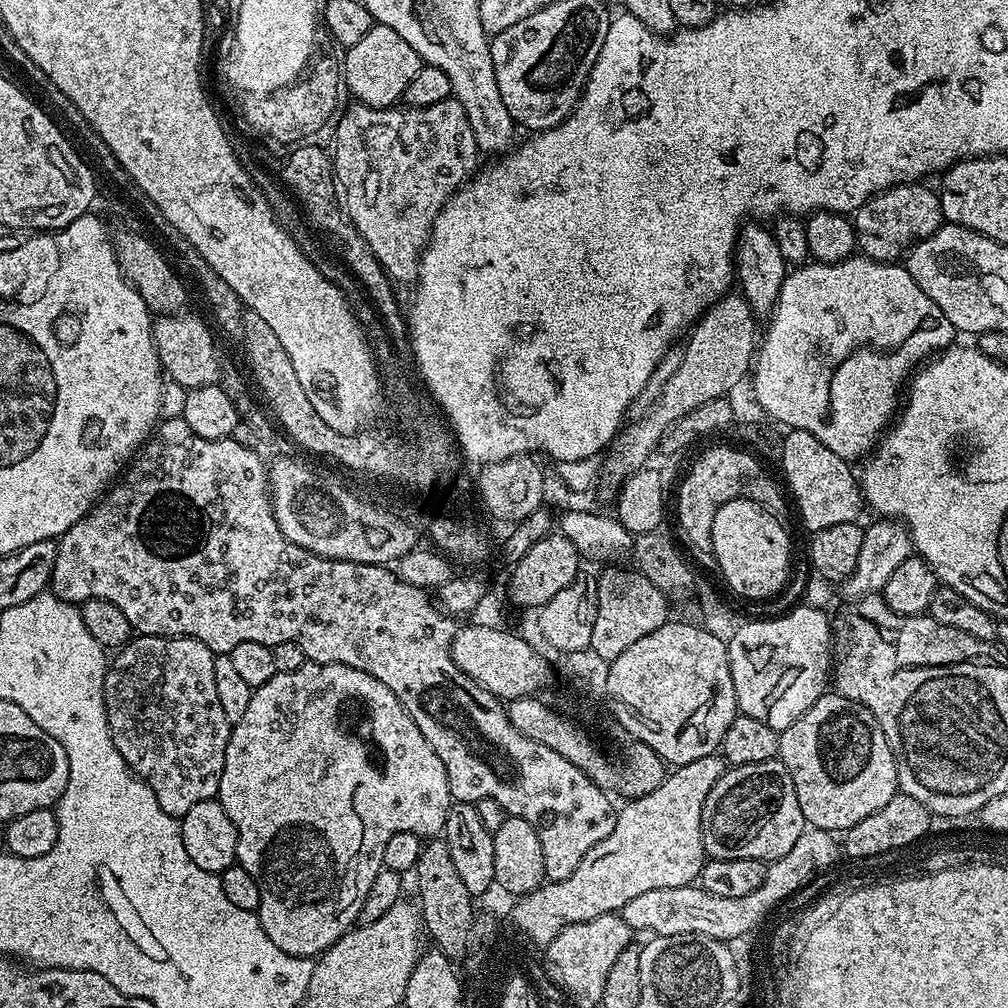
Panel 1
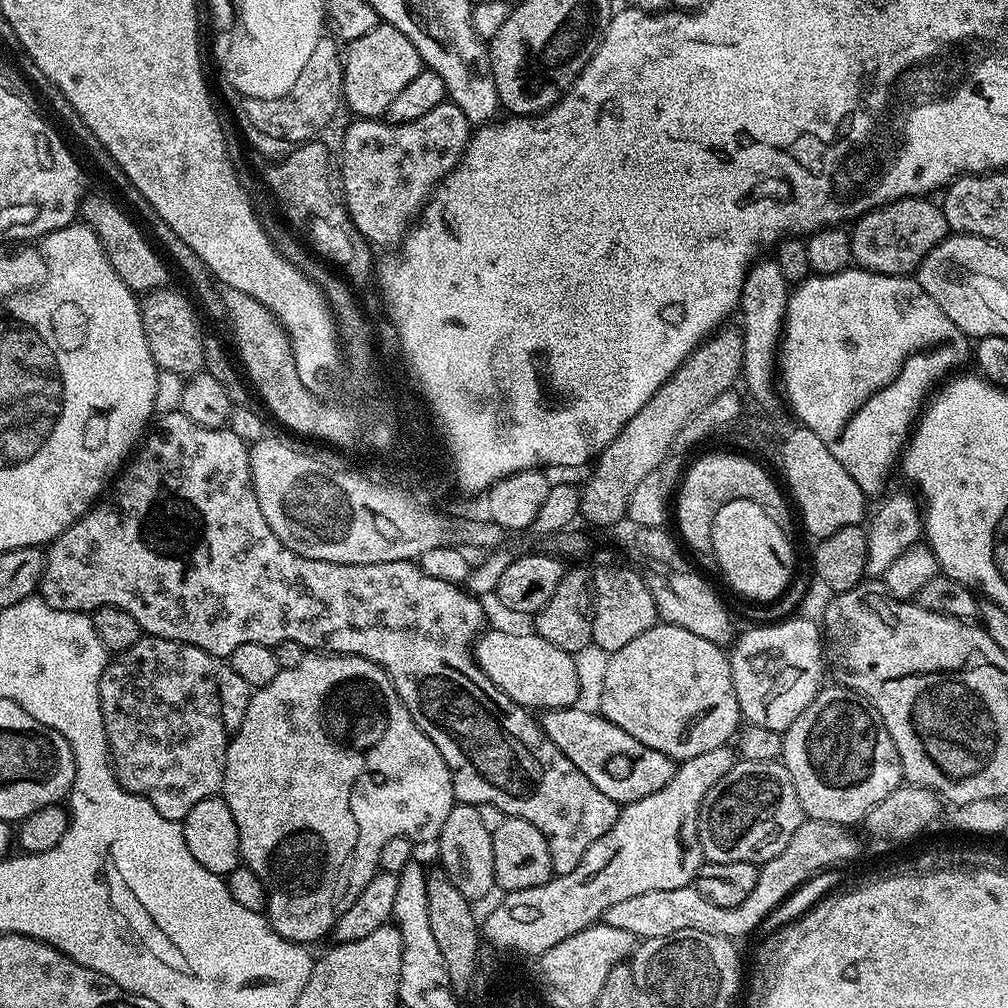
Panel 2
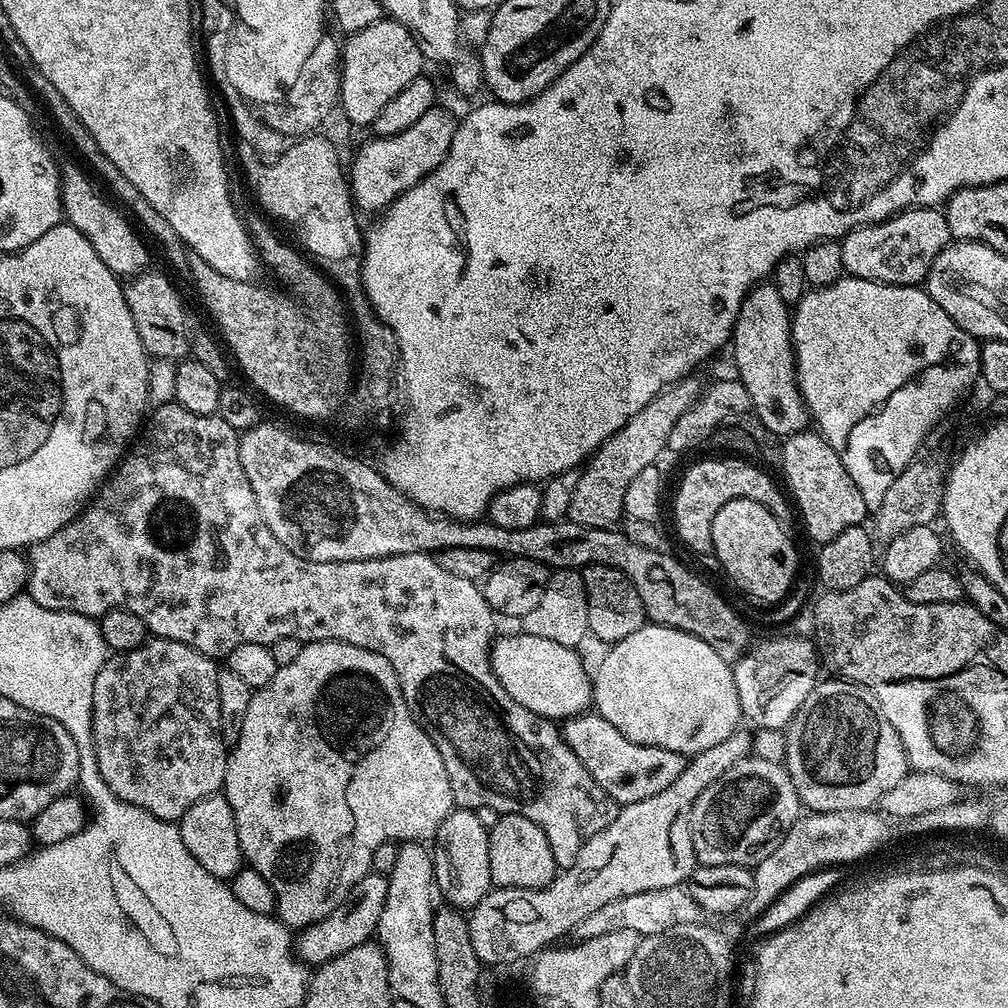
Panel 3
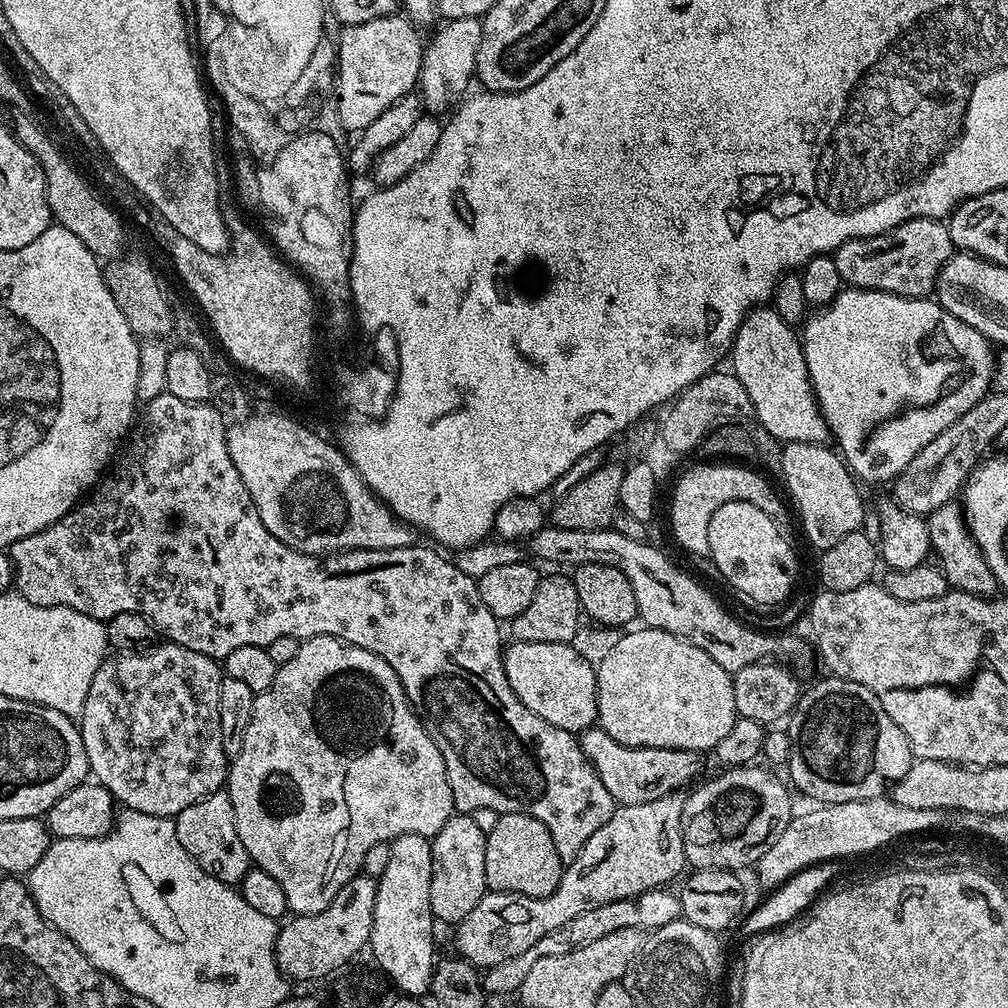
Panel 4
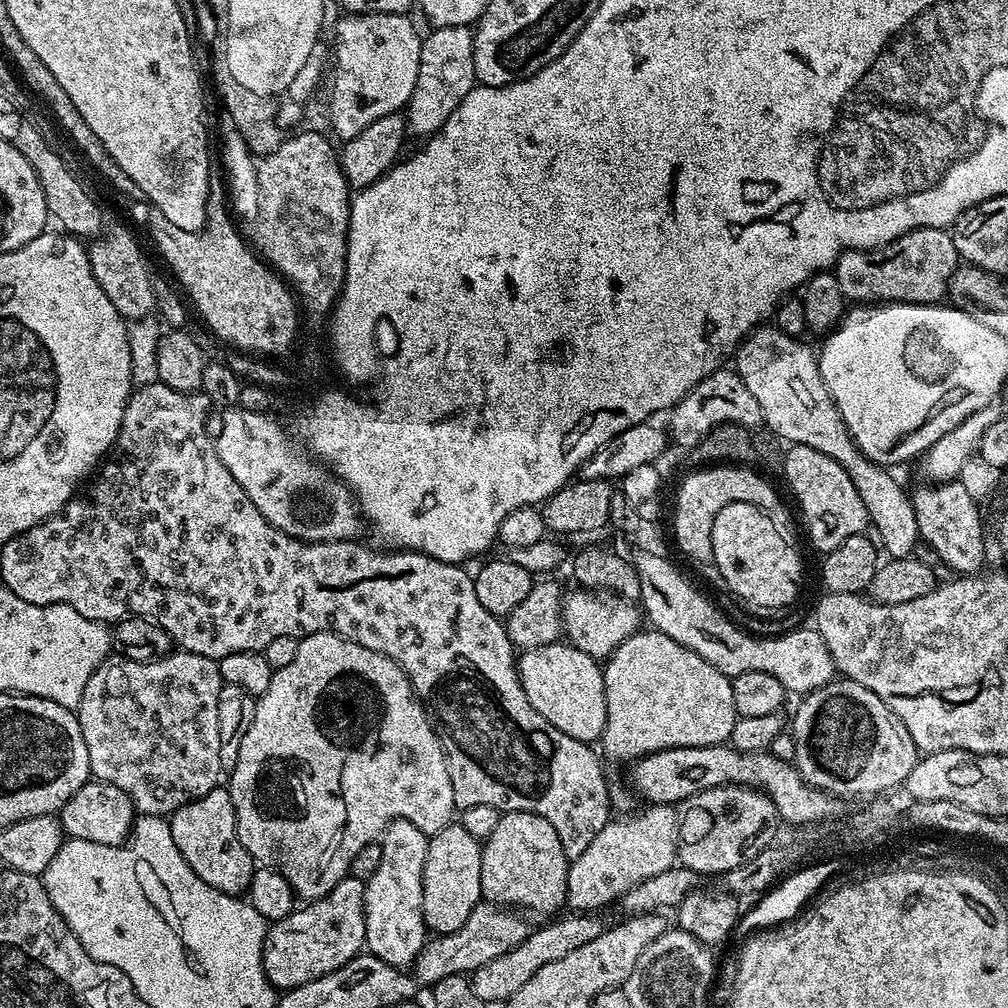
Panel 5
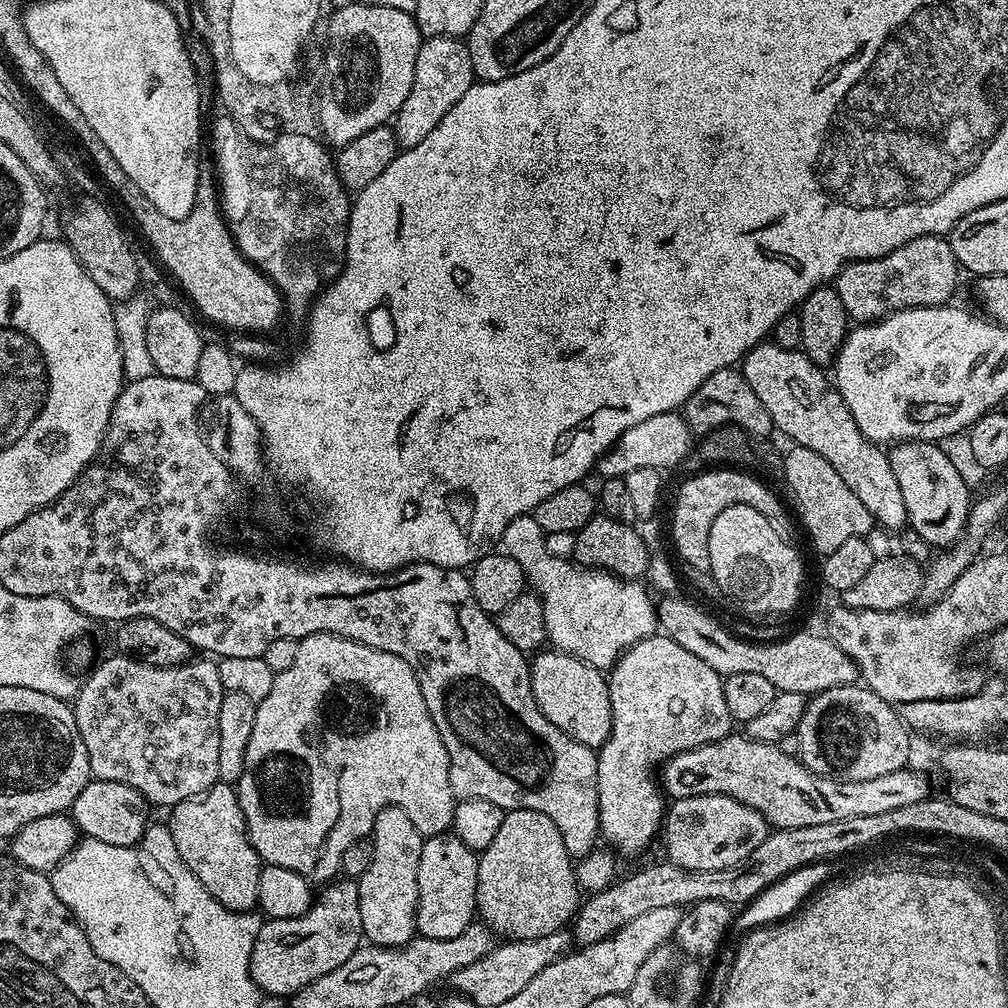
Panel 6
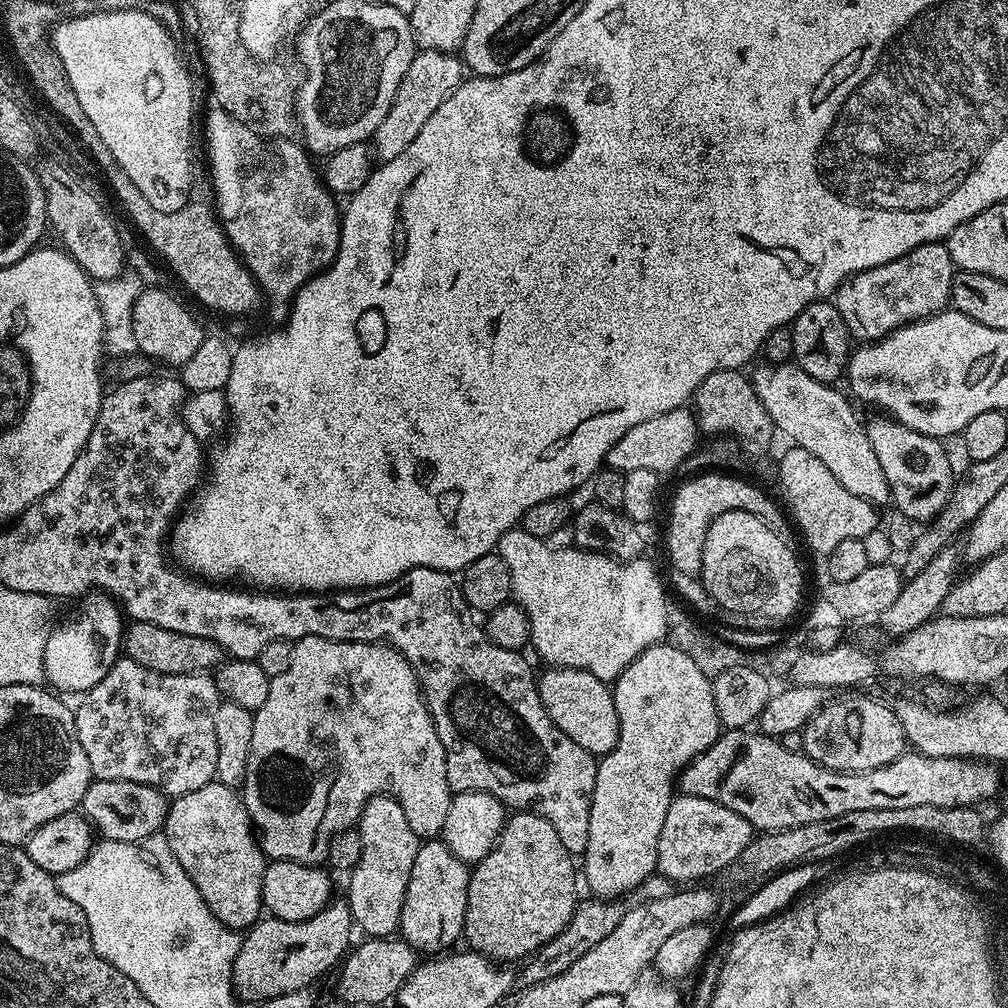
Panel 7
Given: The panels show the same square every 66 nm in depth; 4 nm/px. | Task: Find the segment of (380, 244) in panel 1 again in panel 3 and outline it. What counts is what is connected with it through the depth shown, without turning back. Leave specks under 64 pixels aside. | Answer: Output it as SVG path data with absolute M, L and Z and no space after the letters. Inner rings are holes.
M437 106L422 114L422 118L414 122L414 126L406 126L406 130L398 134L373 135L372 140L366 141L357 150L356 157L352 160L352 168L350 164L350 191L355 207L361 213L383 213L403 192L426 178L446 158L457 123L457 117L452 117L443 106Z

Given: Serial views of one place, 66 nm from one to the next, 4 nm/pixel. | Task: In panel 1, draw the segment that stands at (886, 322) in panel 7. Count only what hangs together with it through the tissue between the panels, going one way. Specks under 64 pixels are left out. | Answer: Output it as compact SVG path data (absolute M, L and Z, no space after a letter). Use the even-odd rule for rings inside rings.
M905 182L895 184L857 208L854 223L858 237L858 248L869 260L896 262L907 253L919 240L926 239L945 223L939 195L927 188L924 182Z

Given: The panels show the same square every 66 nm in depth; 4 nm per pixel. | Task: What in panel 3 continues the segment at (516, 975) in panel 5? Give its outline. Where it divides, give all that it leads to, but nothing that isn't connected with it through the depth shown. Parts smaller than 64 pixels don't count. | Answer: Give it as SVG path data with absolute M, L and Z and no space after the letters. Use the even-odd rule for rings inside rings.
M675 884L662 890L642 890L642 894L626 894L626 898L614 898L614 902L606 902L594 914L586 914L578 926L570 933L573 941L598 938L598 934L610 934L614 930L634 930L640 937L662 934L662 930L670 930L674 926L690 926L699 924L698 902L690 898L687 887Z

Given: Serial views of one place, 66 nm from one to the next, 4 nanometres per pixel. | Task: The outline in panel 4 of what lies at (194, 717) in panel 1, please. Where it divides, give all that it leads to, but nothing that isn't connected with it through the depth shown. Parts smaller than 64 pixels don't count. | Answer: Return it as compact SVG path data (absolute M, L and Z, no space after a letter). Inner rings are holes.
M171 642L157 643L143 652L112 654L105 658L90 682L86 706L82 706L82 714L78 717L82 746L86 746L88 771L94 777L95 783L101 784L111 794L113 801L120 803L121 800L124 808L169 818L174 818L179 812L186 810L186 806L194 806L194 802L206 798L211 792L221 791L225 787L230 767L230 757L222 750L222 726L218 710L221 679L222 668L217 661L210 659L206 654L186 650L186 646L178 646Z

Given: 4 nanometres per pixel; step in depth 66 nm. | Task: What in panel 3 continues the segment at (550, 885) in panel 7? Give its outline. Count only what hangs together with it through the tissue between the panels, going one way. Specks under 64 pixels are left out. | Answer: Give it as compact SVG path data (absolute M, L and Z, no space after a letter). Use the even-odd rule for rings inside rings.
M504 814L488 830L490 846L490 878L497 888L545 888L558 871L554 850L546 842L546 834L530 818L518 814Z

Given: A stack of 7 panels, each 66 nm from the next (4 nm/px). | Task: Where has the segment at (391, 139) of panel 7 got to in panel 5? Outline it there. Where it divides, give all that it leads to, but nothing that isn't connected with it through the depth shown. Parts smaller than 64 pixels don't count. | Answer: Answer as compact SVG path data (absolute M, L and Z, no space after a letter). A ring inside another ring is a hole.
M442 26L432 28L429 33L420 41L418 82L406 105L407 131L421 138L439 132L462 98L466 98L469 90L478 84L474 70L473 29L469 26Z

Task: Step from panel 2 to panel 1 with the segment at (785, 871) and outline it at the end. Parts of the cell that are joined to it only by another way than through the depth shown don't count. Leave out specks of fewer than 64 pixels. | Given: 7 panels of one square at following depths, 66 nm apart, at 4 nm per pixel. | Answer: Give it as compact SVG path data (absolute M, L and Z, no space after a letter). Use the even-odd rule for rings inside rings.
M808 826L785 856L765 867L762 886L758 886L754 894L745 894L743 898L718 898L718 894L710 894L705 888L692 884L663 888L660 906L666 908L666 936L702 934L725 942L733 942L739 936L747 937L761 927L760 920L767 921L774 910L811 884L818 874L827 873L827 868L841 856L837 837L833 833Z

